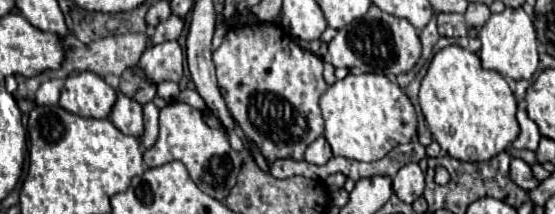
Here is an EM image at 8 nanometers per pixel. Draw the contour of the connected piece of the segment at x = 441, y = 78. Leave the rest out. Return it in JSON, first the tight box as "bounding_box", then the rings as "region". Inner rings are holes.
{"bounding_box":[419,45,519,161],"region":[[[449,45],[435,53],[419,89],[419,105],[433,133],[433,139],[441,145],[445,153],[457,157],[459,161],[487,161],[489,157],[495,157],[497,153],[505,151],[519,135],[519,123],[515,119],[517,101],[507,81],[497,71],[483,69],[475,53],[457,45]]]}

